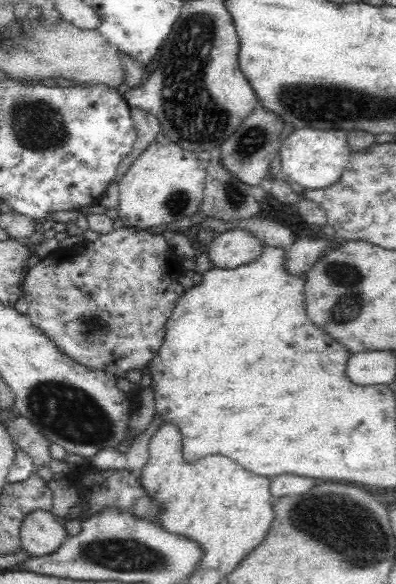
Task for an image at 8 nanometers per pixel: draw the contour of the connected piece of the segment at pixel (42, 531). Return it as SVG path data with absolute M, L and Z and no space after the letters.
M31 512L24 518L20 529L22 550L34 557L57 552L68 537L64 527L63 521L51 512Z

